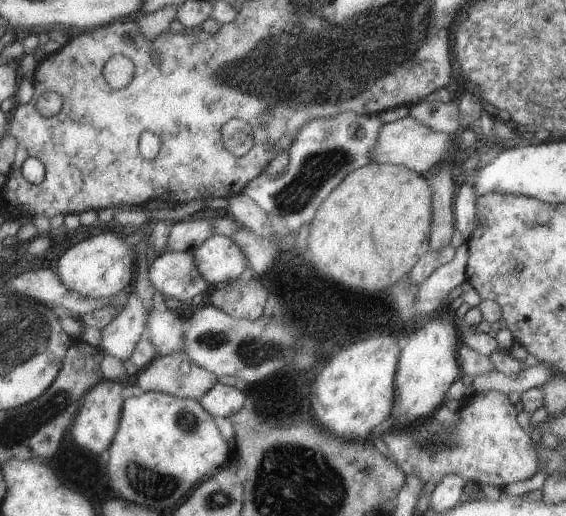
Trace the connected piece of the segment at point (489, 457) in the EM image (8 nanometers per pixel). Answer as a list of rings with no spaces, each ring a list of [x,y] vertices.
[[[486,391],[486,392],[479,392],[479,393],[472,393],[466,395],[462,401],[458,412],[456,415],[459,416],[459,421],[457,424],[453,424],[452,426],[444,427],[439,424],[436,419],[430,414],[430,416],[426,416],[426,418],[416,420],[416,422],[412,422],[408,424],[408,426],[404,426],[404,428],[400,429],[399,431],[394,431],[388,429],[380,438],[383,440],[384,444],[387,446],[389,450],[389,457],[405,475],[410,473],[415,473],[418,475],[420,480],[423,484],[428,481],[434,482],[434,485],[444,476],[449,475],[450,473],[456,473],[458,476],[461,476],[466,482],[472,481],[477,486],[481,486],[484,484],[492,484],[492,486],[497,486],[500,489],[503,489],[507,484],[510,483],[517,483],[518,481],[525,481],[531,478],[531,476],[537,471],[539,468],[539,460],[538,460],[538,451],[537,446],[539,443],[535,443],[532,437],[529,437],[526,432],[522,430],[522,428],[518,425],[516,421],[516,408],[514,405],[508,401],[508,395],[504,394],[500,391]]]

